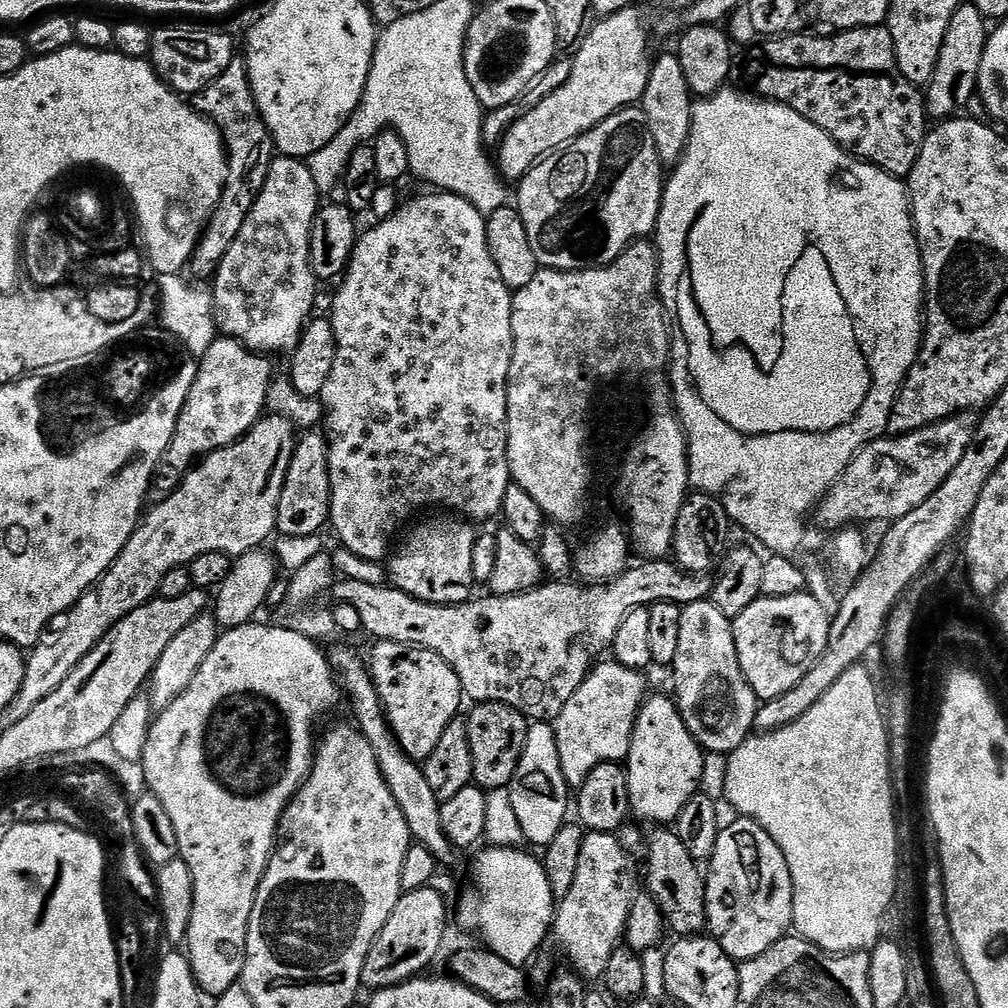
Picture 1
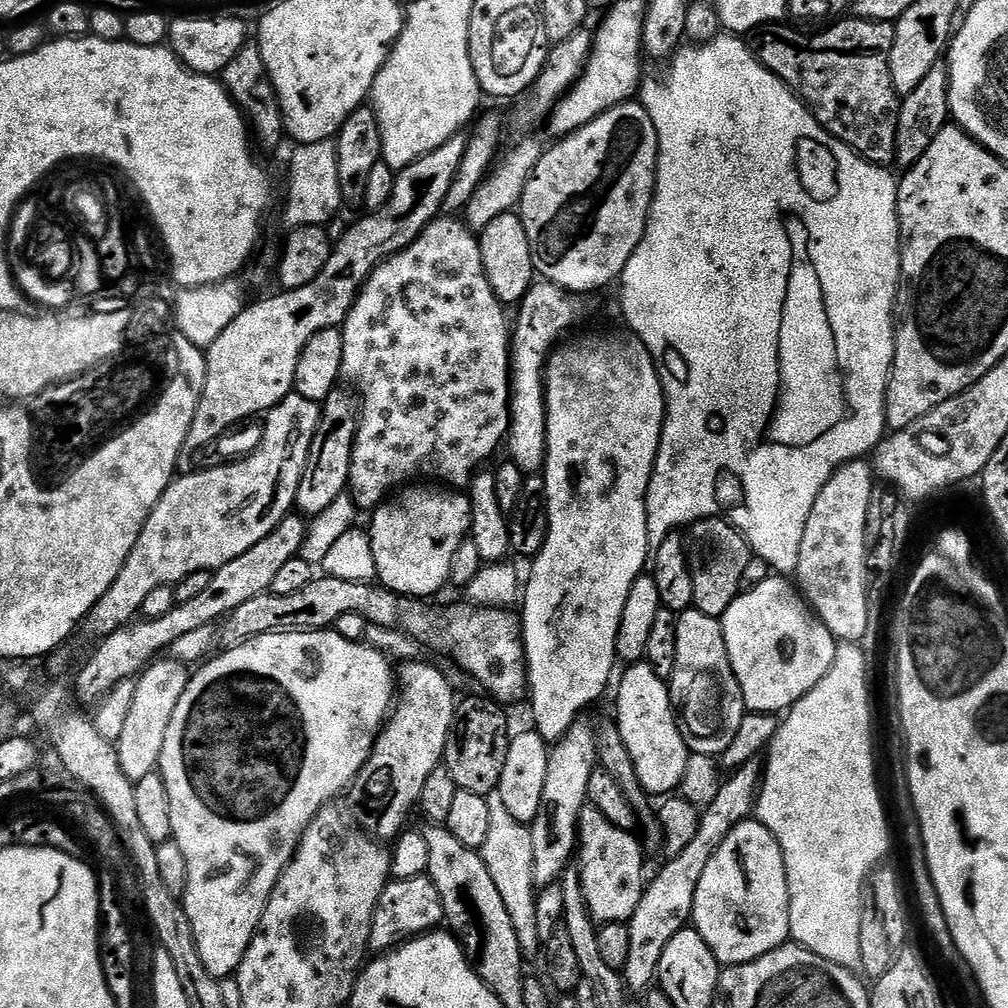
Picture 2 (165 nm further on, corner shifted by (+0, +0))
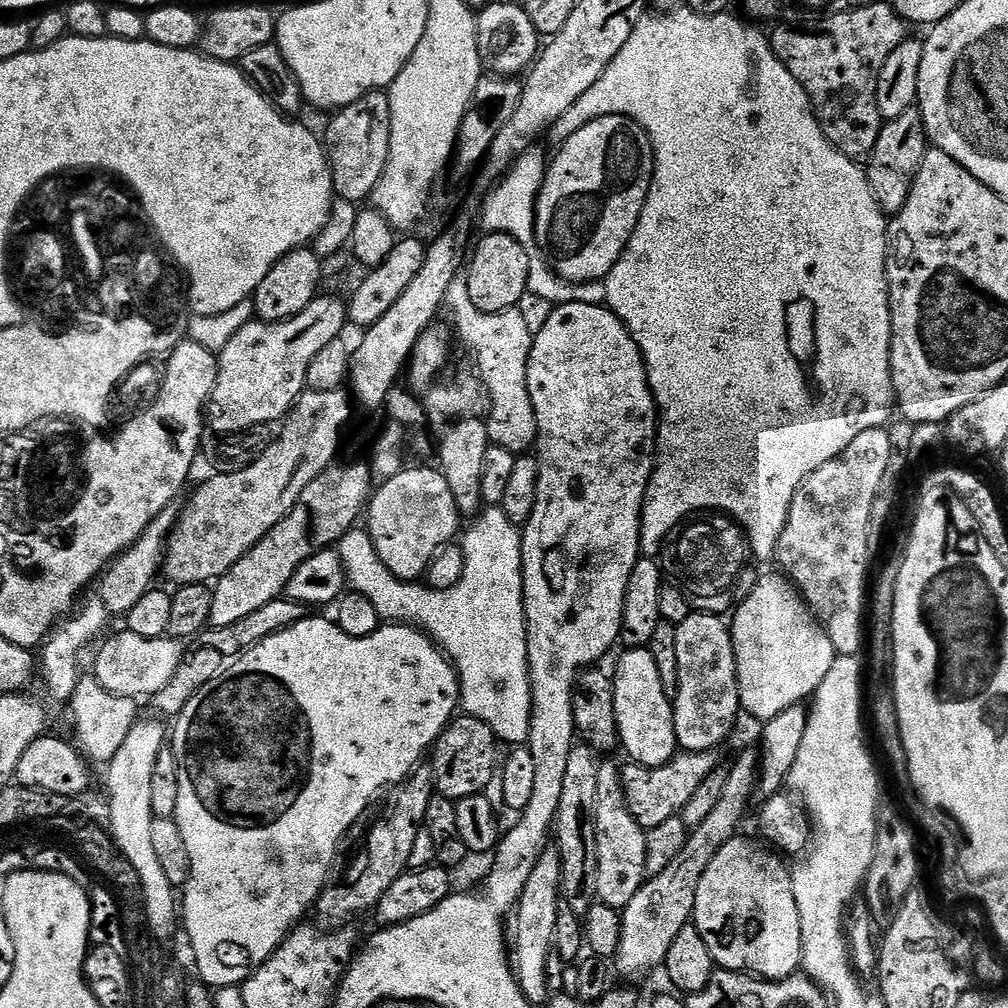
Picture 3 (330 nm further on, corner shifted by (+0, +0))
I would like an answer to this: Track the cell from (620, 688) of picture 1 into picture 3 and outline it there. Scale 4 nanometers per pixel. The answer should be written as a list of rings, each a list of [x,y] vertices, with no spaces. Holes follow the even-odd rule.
[[[544,850],[524,882],[518,907],[506,928],[508,963],[512,965],[512,974],[516,977],[522,994],[532,1006],[545,1005],[550,996],[547,970],[548,954],[551,955],[554,946],[552,943],[554,918],[561,904],[560,854],[555,850]]]

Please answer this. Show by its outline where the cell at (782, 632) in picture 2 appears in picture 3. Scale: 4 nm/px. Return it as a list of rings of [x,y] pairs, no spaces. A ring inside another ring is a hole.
[[[783,574],[761,575],[750,598],[739,601],[735,612],[736,617],[730,620],[730,631],[736,655],[736,677],[740,687],[741,709],[747,715],[749,712],[757,722],[763,722],[782,714],[782,710],[790,706],[807,701],[815,693],[822,678],[830,674],[830,666],[834,666],[838,654],[830,638],[824,633],[823,626],[804,603],[804,597],[797,592],[795,584]]]

